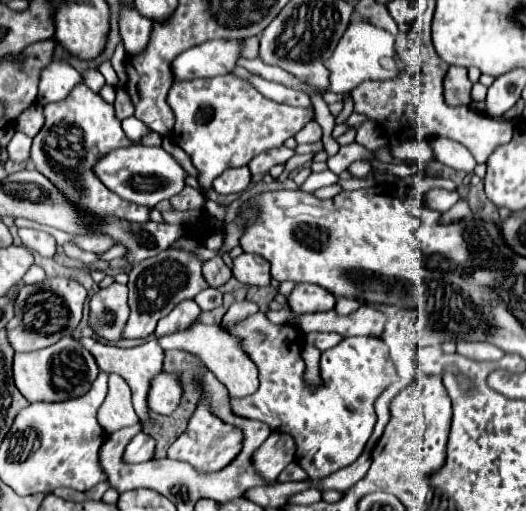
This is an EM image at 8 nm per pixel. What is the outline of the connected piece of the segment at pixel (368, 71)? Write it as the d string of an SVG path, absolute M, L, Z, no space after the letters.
M350 22L334 54L324 64L330 72L330 92L352 92L366 80L390 80L402 72L394 36L370 22Z

